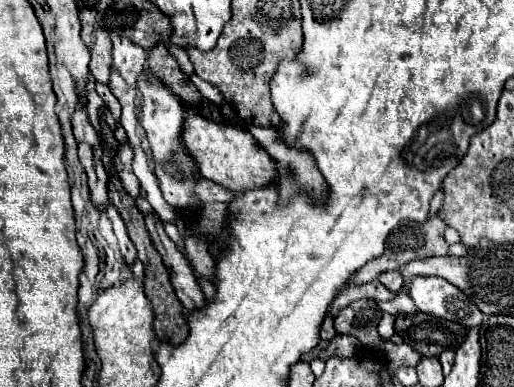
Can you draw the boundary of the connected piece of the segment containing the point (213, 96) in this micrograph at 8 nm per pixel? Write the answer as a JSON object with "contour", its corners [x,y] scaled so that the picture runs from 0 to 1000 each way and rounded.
{"contour":[[[374,191],[374,196],[370,196],[370,209],[377,212],[377,222],[389,233],[389,243],[393,243],[397,253],[405,253],[405,258],[412,258],[412,264],[420,264],[420,269],[432,269],[432,264],[436,264],[436,253],[432,253],[428,233],[420,233],[412,217],[397,212],[397,207],[393,207],[393,202],[385,202],[381,191]]]}

